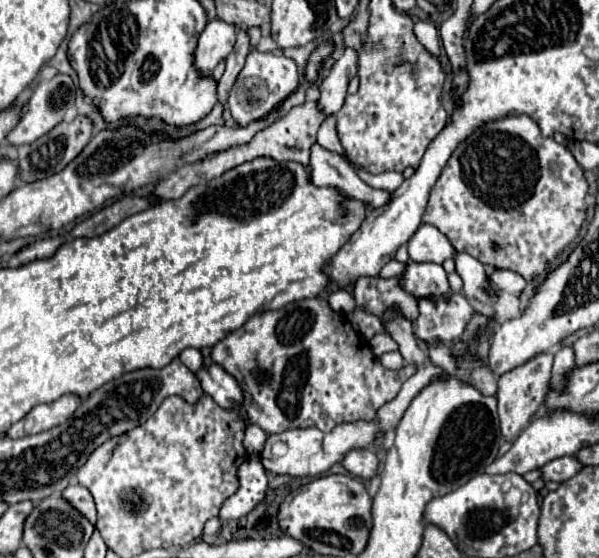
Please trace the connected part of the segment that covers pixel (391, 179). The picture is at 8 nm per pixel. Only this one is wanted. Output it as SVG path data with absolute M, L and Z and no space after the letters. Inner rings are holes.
M357 169L357 173L361 175L361 179L371 185L371 187L377 187L377 189L387 189L387 191L395 191L401 183L403 183L403 175L401 173L395 173L395 171L389 171L389 173L379 173L379 175L371 175L363 169Z

